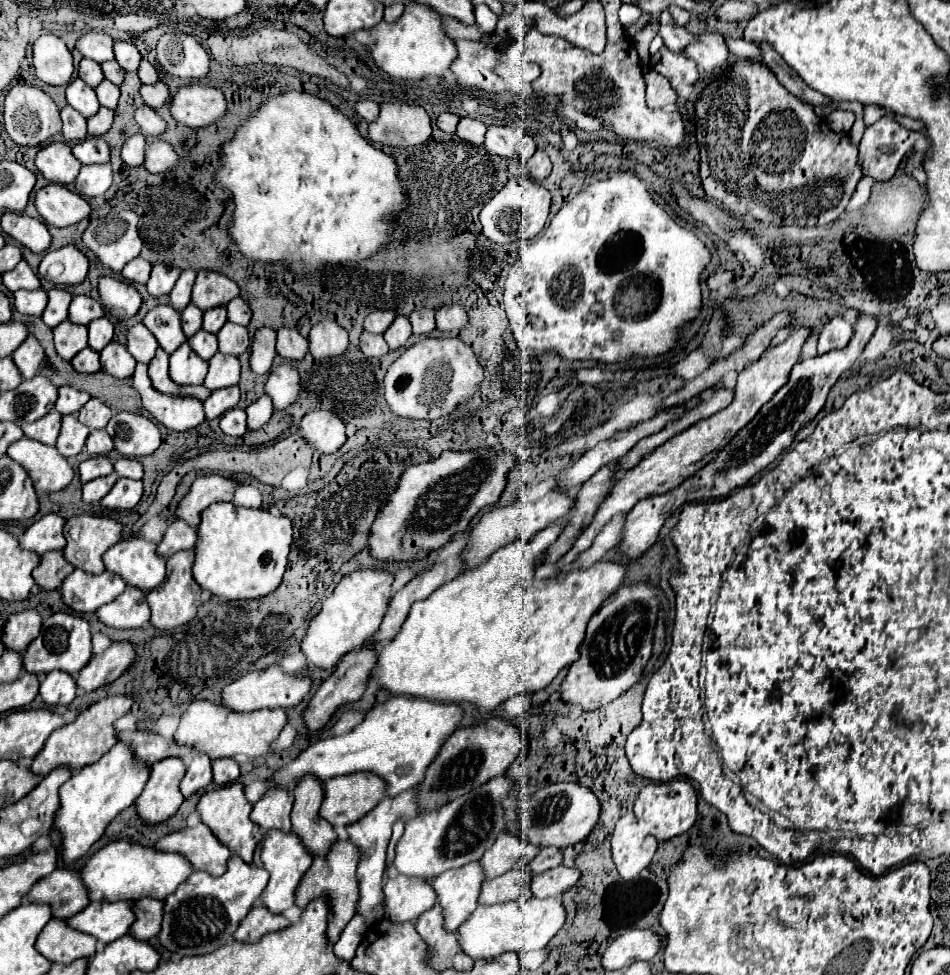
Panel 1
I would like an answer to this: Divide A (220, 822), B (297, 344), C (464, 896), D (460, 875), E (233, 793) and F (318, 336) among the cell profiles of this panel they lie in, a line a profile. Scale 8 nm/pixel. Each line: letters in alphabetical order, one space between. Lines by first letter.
A E
B
C D
F

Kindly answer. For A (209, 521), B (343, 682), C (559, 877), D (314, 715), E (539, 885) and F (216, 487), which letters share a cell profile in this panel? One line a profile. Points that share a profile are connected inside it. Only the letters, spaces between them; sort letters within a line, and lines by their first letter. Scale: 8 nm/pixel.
A
B D
C E
F

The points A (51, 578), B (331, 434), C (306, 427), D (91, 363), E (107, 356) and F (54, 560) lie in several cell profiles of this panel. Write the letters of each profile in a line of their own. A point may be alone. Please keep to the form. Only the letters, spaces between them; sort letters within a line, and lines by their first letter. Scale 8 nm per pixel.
A F
B C
D
E

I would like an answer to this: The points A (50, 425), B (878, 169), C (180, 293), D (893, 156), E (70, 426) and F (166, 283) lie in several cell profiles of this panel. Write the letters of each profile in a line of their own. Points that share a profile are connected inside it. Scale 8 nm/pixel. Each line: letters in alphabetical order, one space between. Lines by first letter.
A
B D
C
E
F

